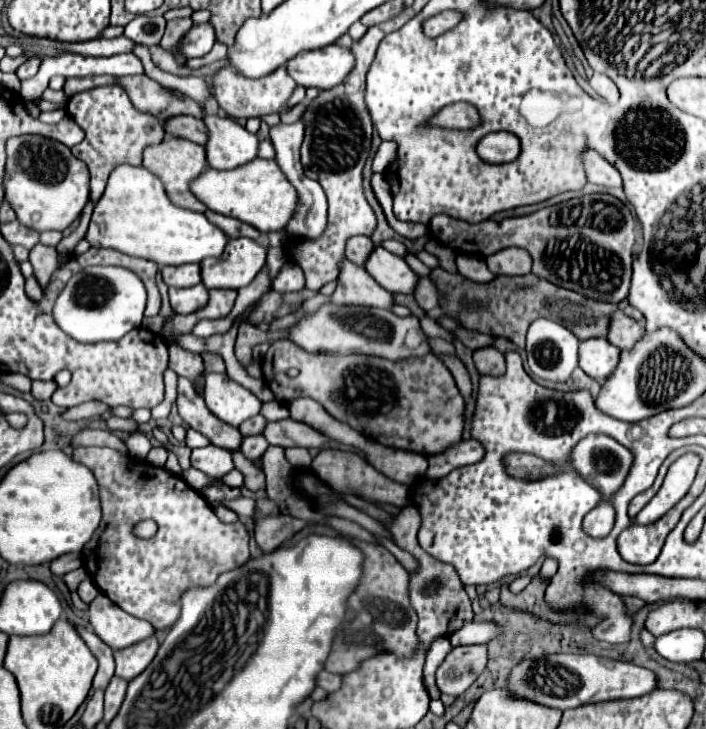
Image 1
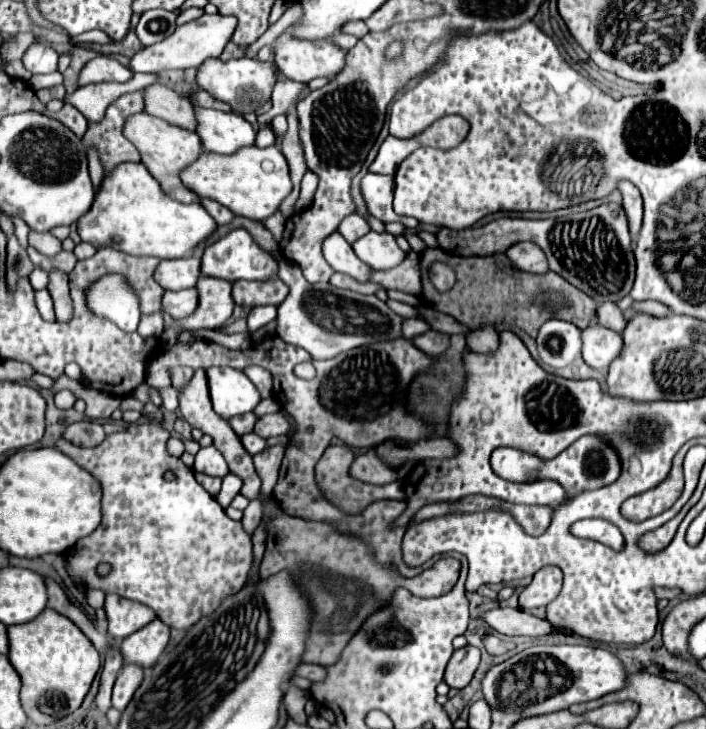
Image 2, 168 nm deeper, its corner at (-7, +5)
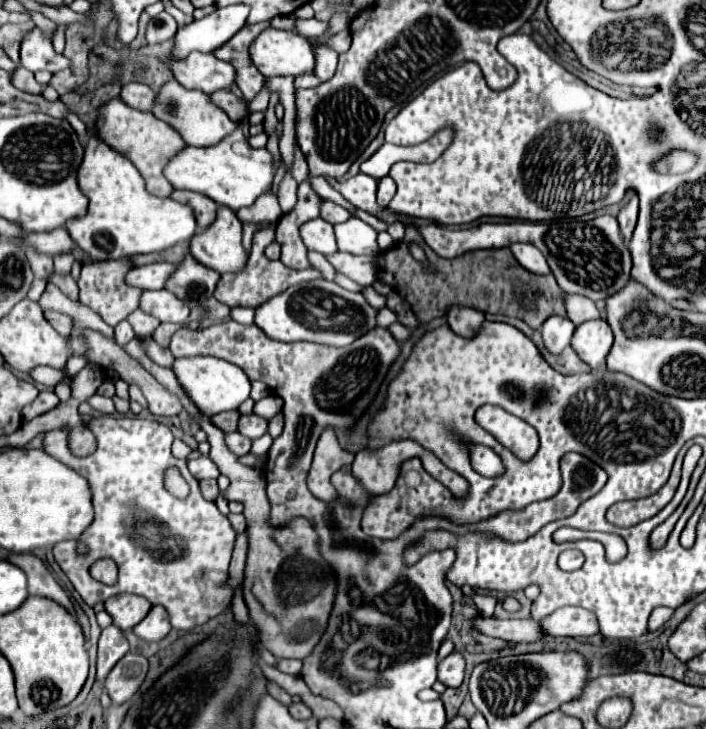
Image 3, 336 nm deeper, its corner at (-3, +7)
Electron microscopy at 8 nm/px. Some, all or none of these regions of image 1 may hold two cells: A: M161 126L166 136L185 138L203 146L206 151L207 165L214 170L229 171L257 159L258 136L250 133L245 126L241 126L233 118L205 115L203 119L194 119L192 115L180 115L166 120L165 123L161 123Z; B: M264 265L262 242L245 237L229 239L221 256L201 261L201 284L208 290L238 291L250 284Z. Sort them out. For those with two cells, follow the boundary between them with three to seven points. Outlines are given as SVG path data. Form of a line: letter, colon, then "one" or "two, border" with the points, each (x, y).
A: two, border (203, 119), (202, 121), (208, 134), (208, 138), (203, 146)
B: one

